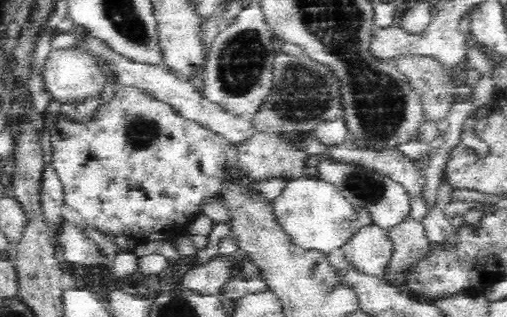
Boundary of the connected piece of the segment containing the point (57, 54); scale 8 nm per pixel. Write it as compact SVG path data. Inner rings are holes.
M81 46L70 47L70 49L51 49L41 75L45 89L51 95L51 100L61 101L61 103L82 101L102 94L104 85L107 83L107 78L99 66L97 58Z

